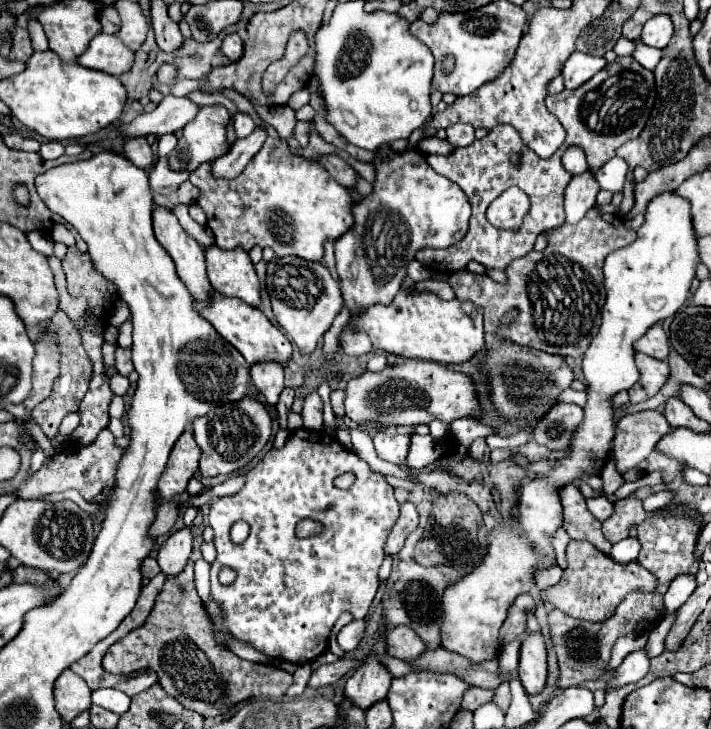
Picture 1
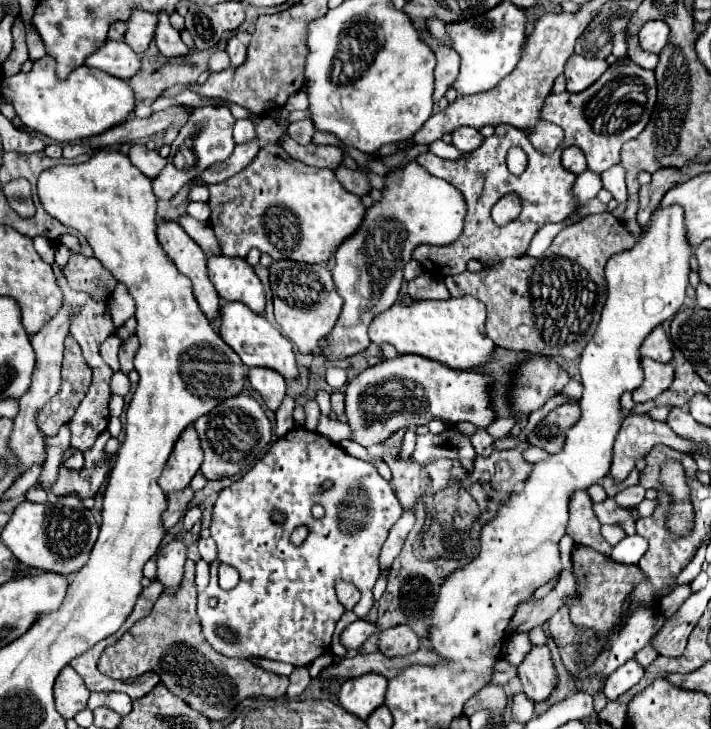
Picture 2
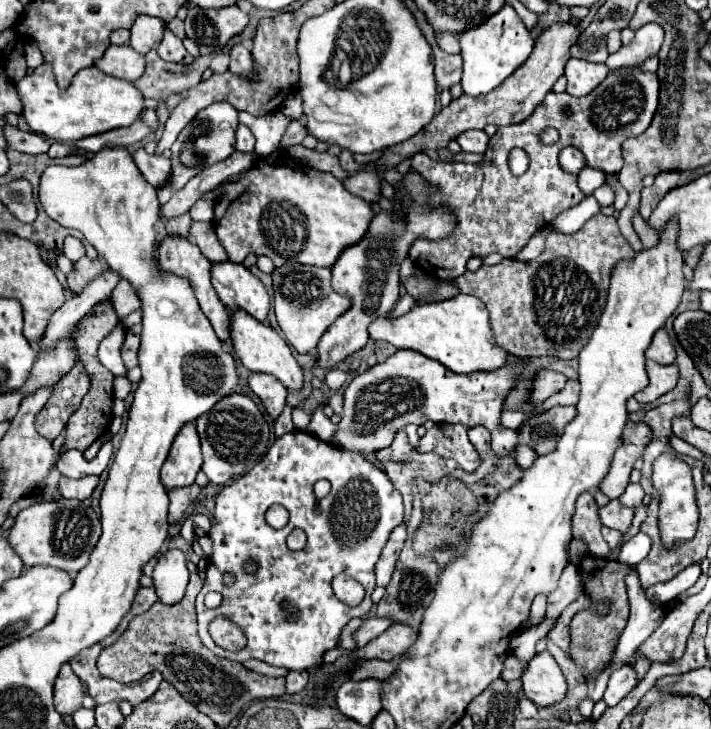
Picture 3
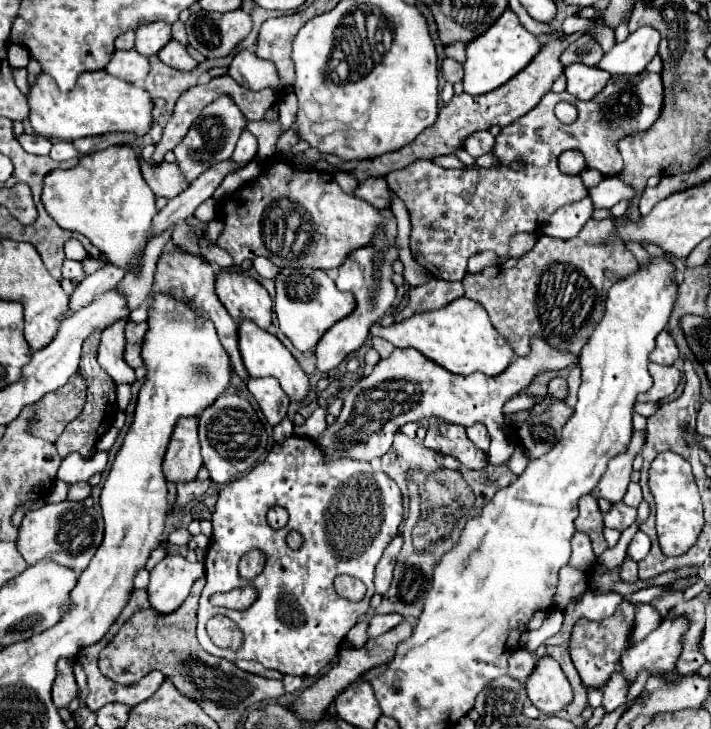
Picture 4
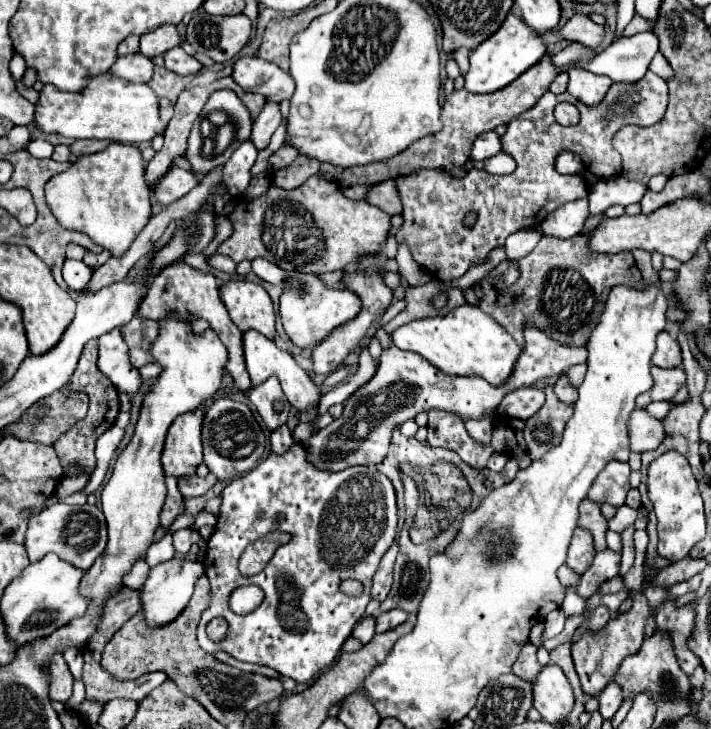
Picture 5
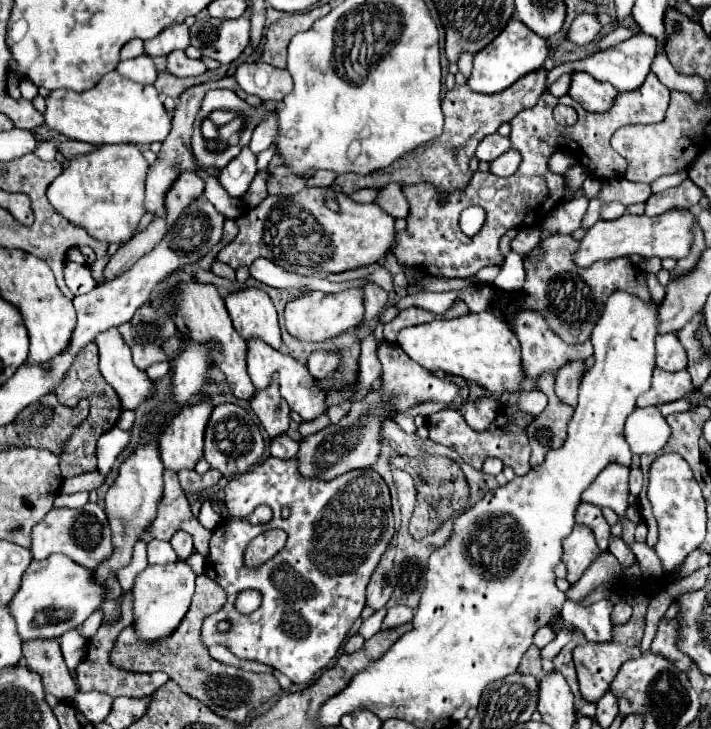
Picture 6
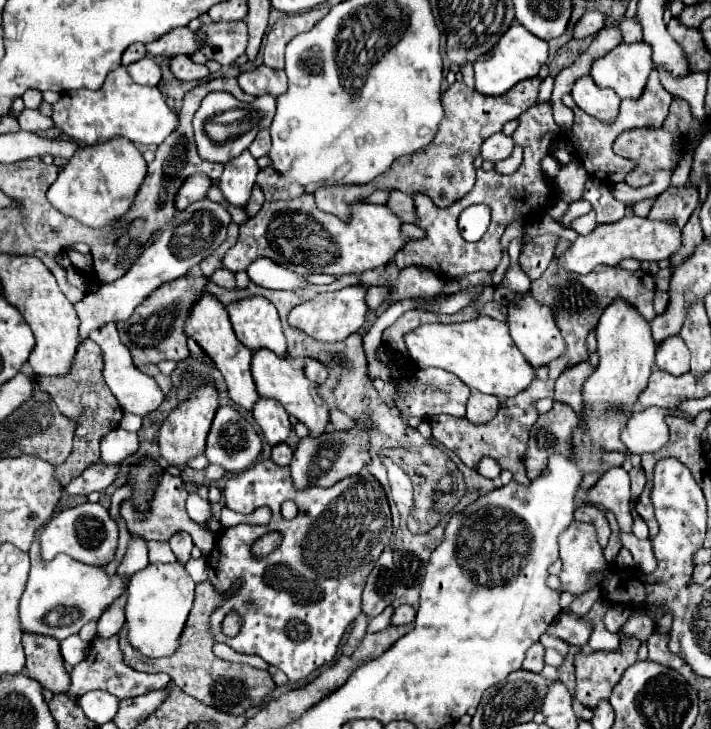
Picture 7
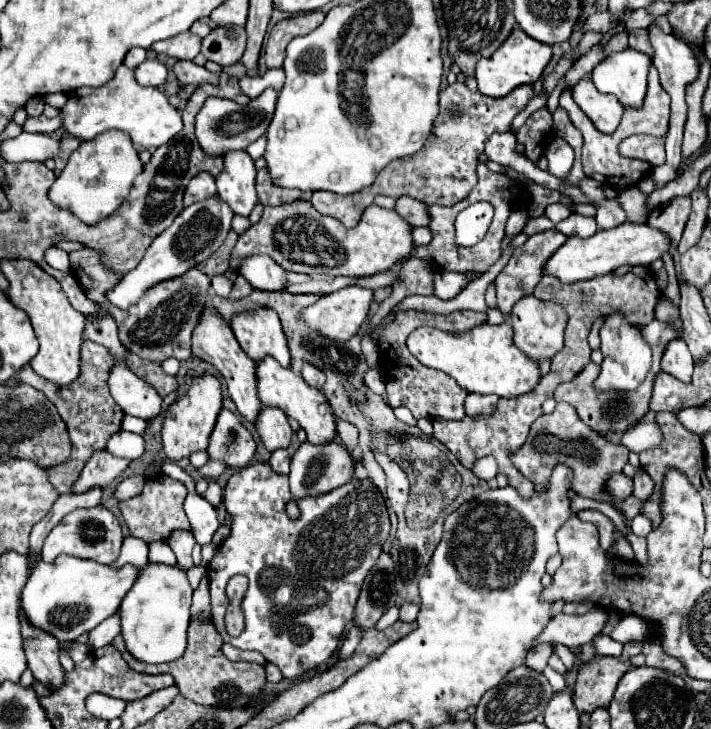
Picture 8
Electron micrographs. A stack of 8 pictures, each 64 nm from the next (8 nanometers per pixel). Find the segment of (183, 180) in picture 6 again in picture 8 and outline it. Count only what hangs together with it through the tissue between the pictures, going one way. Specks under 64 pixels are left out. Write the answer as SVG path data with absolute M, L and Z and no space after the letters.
M200 172L186 186L182 202L184 202L184 206L190 206L190 204L210 198L210 196L216 196L216 180L208 172Z

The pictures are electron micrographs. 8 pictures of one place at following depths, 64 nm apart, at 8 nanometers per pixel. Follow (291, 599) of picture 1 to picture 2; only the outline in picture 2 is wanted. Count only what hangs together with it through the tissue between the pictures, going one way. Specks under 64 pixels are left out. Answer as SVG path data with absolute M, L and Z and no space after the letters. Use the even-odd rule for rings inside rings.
M302 426L290 430L266 452L260 462L254 464L252 470L248 470L230 488L224 488L212 508L210 532L218 546L218 558L210 564L210 584L206 592L198 594L198 616L202 622L202 632L212 648L232 658L256 656L288 662L292 666L308 666L316 656L328 652L332 632L344 612L344 606L340 604L334 590L336 582L352 582L360 590L360 602L354 606L354 614L358 618L366 618L374 604L372 588L380 574L380 548L394 522L400 518L400 512L402 506L390 482L378 474L374 464L350 456L342 446L334 444L318 432L310 432ZM326 480L332 482L332 488L322 490ZM314 504L324 506L326 514L322 518L312 516ZM276 510L284 514L284 522L272 520ZM302 524L310 528L310 534L300 546L296 546L290 542L290 534L296 526ZM220 564L230 564L240 572L240 582L232 590L222 590L218 584ZM210 598L218 600L216 608L210 608ZM218 624L226 626L226 630L234 636L234 642L222 638L216 632Z

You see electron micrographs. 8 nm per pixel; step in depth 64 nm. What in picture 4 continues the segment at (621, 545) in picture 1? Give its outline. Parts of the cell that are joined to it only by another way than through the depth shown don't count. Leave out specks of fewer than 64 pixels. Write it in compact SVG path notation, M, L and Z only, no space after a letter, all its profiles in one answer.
M638 530L636 536L632 538L626 554L628 554L628 558L632 558L634 562L640 562L642 558L646 558L648 552L650 552L650 538L648 538L642 530Z

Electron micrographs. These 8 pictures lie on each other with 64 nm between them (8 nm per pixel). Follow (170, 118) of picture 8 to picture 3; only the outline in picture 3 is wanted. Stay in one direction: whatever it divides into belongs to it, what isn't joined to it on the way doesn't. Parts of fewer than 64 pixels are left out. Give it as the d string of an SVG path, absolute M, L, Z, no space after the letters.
M42 62L32 74L26 74L18 82L14 82L14 88L20 96L22 118L26 120L26 124L36 134L66 144L78 142L86 136L108 132L112 128L130 126L140 118L140 112L144 110L144 98L132 82L108 76L94 66L82 68L80 72L76 72L68 88L60 88L56 84L52 64Z

